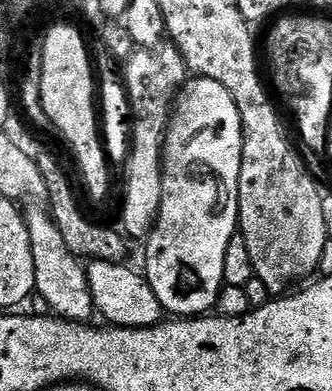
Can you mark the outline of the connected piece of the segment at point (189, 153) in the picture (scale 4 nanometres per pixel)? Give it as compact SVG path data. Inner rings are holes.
M191 77L186 80L180 88L176 101L173 104L172 115L169 117L168 128L164 135L164 150L161 156L161 168L163 170L162 202L159 206L159 217L155 226L146 238L148 249L144 252L143 275L146 277L148 285L154 290L158 298L161 309L165 313L176 318L199 318L211 313L216 307L216 299L220 289L224 287L223 266L225 265L226 248L230 240L237 235L239 229L240 199L238 198L238 178L241 176L242 146L244 145L244 135L242 134L241 112L237 104L232 99L230 92L220 82L204 77Z

